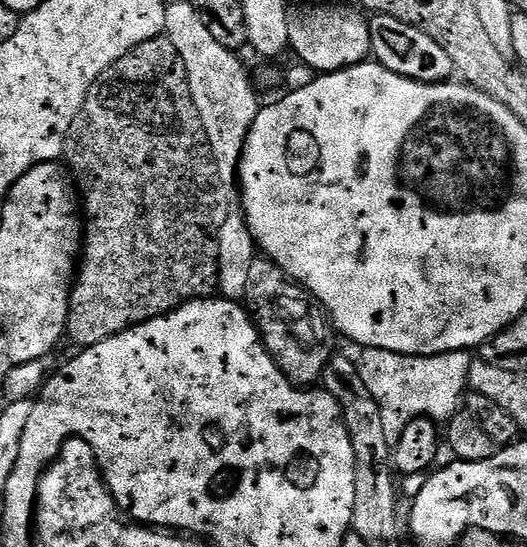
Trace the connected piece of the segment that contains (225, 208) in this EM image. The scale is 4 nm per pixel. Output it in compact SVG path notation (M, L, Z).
M166 37L150 39L137 45L129 53L125 53L125 57L121 57L113 65L109 65L109 69L105 69L105 73L101 73L101 77L93 81L77 117L73 117L73 125L69 125L63 149L65 163L81 196L81 211L85 216L81 262L77 267L77 278L70 288L71 300L67 310L66 338L72 339L77 345L76 348L92 347L109 337L128 331L130 327L139 327L150 319L176 311L178 307L184 307L192 299L205 299L216 294L219 286L221 225L225 225L225 217L229 217L233 203L230 193L227 192L228 184L217 169L217 161L213 161L213 149L209 145L205 125L201 125L201 113L197 113L197 105L193 105L193 93L189 89L185 61L181 61L181 53L177 53L177 45L173 45L173 41L169 41Z

